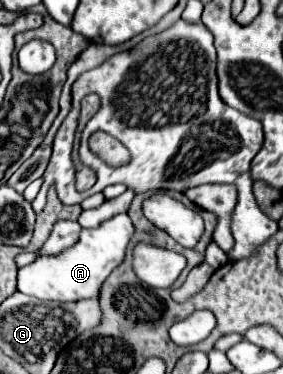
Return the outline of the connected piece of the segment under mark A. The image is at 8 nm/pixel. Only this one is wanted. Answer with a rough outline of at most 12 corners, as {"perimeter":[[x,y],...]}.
{"perimeter":[[127,214],[17,272],[39,300],[97,298],[133,236]]}

